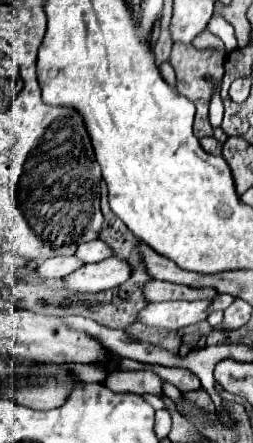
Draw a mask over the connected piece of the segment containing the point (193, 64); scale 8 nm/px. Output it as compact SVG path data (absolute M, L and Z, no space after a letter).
M173 44L173 52L171 52L171 66L177 74L177 92L187 96L195 106L197 106L197 114L195 114L195 124L193 124L193 132L197 138L203 136L213 136L213 128L209 124L209 104L211 104L211 96L213 90L221 84L223 80L223 59L225 55L213 50L195 50L193 46L183 46L183 44Z

